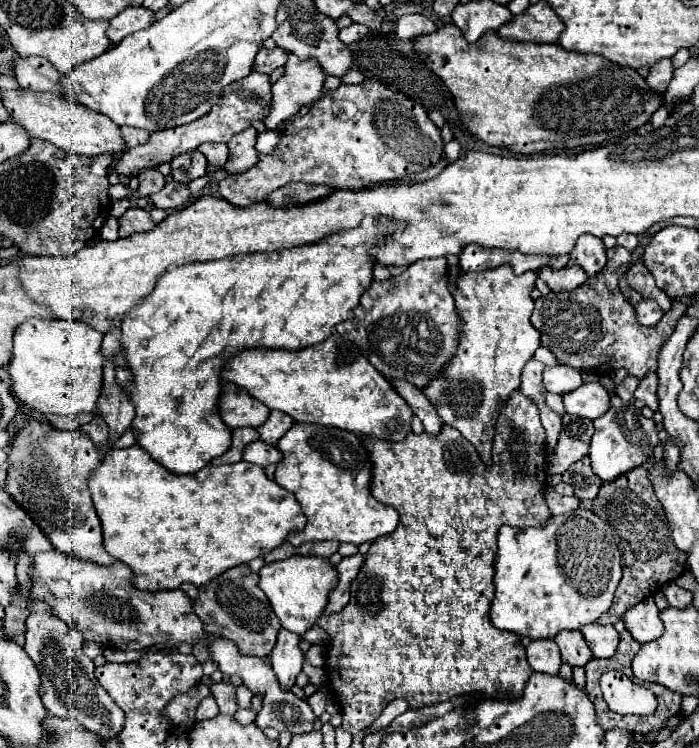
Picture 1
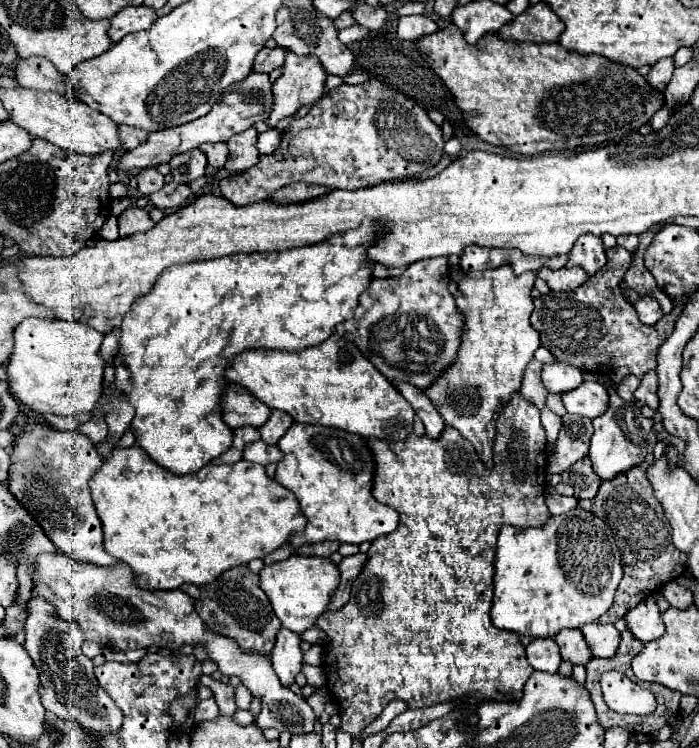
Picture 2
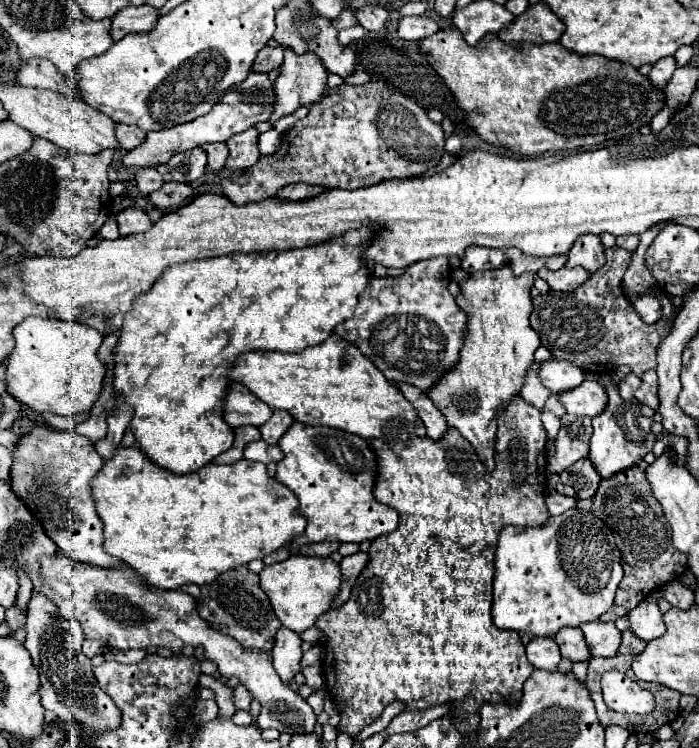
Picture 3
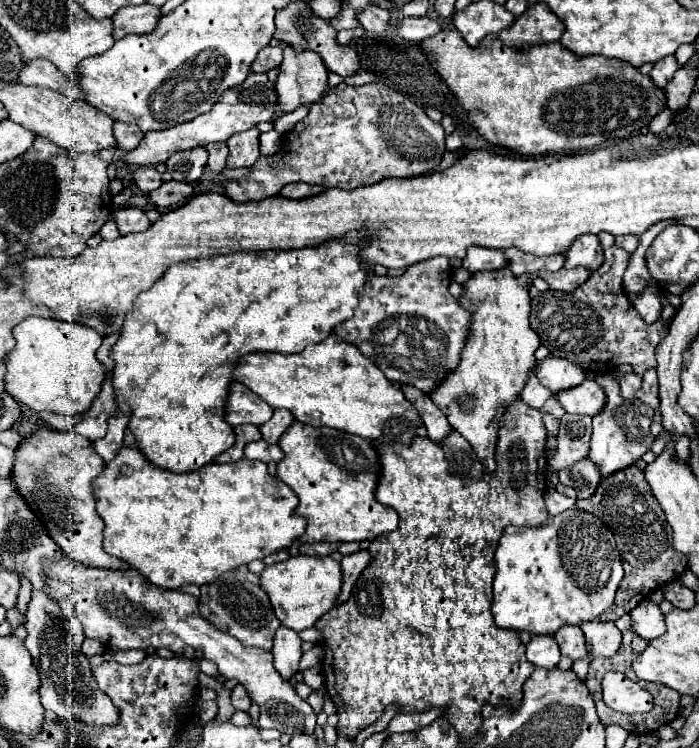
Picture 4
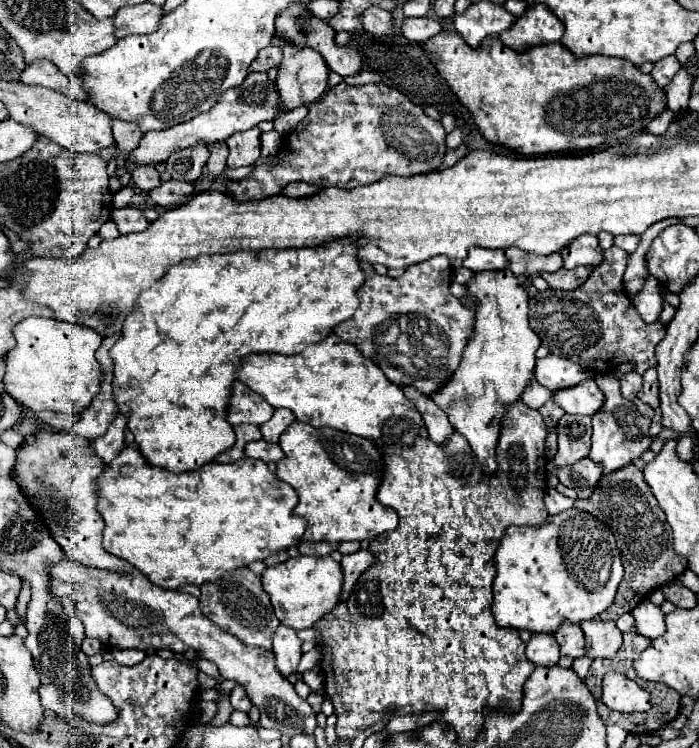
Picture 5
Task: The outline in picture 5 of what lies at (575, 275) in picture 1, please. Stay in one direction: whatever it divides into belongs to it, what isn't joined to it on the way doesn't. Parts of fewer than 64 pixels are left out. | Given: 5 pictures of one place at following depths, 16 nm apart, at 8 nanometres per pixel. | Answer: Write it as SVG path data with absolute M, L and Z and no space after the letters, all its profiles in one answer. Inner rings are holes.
M560 268L558 272L540 272L540 276L548 282L548 286L552 290L576 290L580 284L584 284L590 276L590 268L574 268L574 270L566 270Z

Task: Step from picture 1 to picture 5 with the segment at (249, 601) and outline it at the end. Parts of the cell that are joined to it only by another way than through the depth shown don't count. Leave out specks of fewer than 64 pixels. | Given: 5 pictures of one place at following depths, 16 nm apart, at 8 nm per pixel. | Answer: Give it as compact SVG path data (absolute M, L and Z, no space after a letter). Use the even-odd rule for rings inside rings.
M246 566L224 574L216 582L208 582L200 586L200 610L206 618L210 618L216 626L236 636L246 646L258 646L264 650L272 650L272 636L280 626L280 620L274 614L268 594L264 592L260 578L250 572Z

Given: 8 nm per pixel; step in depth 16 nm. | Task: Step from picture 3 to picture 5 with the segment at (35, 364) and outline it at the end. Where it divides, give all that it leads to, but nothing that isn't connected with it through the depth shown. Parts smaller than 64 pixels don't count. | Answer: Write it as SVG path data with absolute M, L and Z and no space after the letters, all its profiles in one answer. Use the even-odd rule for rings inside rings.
M26 318L14 328L16 346L6 356L6 392L34 412L50 410L62 414L84 412L92 398L100 392L102 366L96 360L96 350L102 336L92 328L52 320L52 318Z

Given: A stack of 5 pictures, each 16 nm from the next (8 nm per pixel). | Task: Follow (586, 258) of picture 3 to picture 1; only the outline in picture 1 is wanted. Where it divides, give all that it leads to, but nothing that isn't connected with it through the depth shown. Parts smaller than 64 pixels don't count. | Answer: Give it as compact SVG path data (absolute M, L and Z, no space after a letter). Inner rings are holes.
M580 236L570 254L568 266L580 266L590 278L594 278L606 266L606 246L602 240L596 240L596 236Z

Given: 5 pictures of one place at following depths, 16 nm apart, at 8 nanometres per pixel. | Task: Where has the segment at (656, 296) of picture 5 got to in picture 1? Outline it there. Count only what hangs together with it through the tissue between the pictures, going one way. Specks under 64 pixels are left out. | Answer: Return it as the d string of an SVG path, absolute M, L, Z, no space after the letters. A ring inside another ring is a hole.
M644 298L638 306L636 306L636 320L638 320L638 324L642 324L642 326L654 326L654 324L658 324L660 322L660 318L662 318L662 310L660 310L660 306L654 302L654 300L648 300L648 298Z

